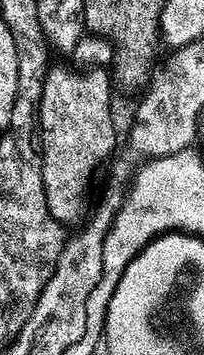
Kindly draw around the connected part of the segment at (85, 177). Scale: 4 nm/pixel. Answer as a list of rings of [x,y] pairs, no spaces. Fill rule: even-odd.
[[[55,66],[47,73],[37,128],[41,133],[45,198],[49,214],[53,214],[58,224],[82,225],[92,211],[91,183],[115,148],[111,92],[113,83],[106,67],[76,72],[67,66]]]

